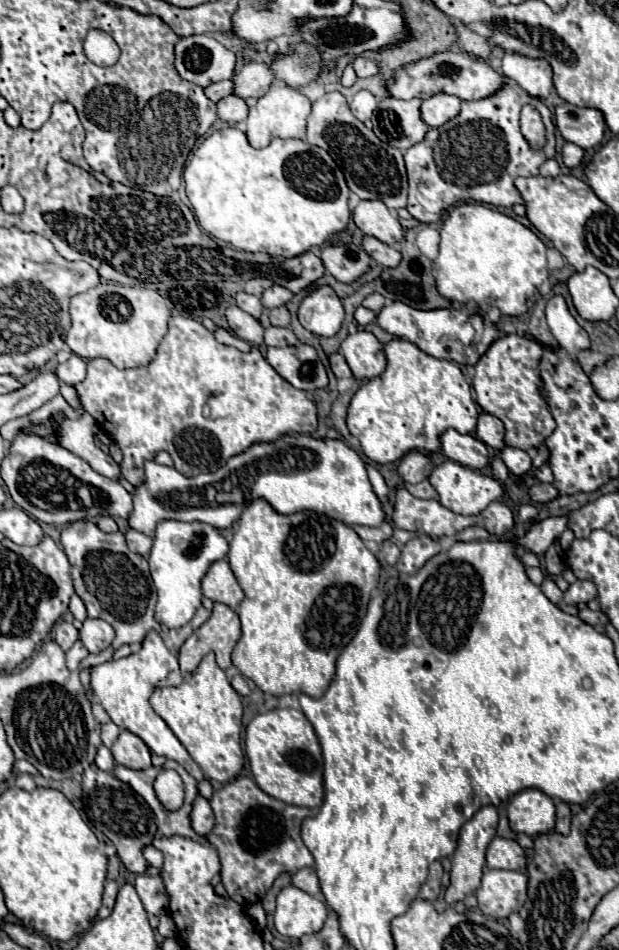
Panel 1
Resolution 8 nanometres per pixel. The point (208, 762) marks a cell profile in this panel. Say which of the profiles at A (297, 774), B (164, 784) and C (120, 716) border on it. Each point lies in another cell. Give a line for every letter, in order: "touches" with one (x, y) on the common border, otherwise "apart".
A: touches (243, 746)
B: apart
C: touches (170, 727)

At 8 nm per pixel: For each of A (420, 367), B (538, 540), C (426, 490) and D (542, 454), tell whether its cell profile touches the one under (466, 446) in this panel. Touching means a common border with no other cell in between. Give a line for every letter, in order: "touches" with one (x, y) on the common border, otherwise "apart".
A: touches (456, 431)
B: apart
C: apart
D: apart

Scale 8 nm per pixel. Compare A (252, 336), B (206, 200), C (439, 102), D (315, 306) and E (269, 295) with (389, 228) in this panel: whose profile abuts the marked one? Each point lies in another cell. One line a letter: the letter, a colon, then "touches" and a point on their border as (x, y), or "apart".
A: apart
B: touches (351, 214)
C: apart
D: apart
E: apart

